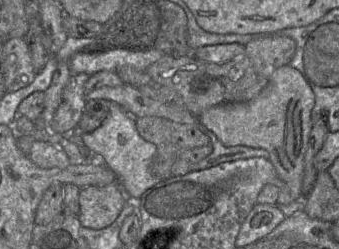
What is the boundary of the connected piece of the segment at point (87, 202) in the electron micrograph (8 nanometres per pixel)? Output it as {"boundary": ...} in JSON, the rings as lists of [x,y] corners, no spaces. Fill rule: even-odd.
{"boundary":[[[119,185],[88,186],[79,192],[78,219],[81,226],[103,229],[110,226],[126,204],[126,195]]]}

